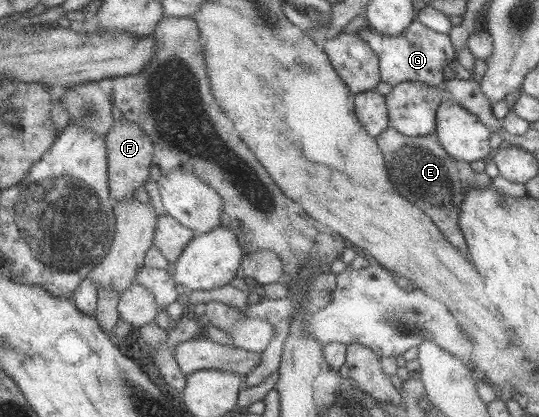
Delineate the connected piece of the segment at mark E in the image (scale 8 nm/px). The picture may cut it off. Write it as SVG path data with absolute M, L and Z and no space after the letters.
M387 126L374 138L385 161L388 179L395 191L406 201L417 205L422 213L431 219L441 235L445 236L445 241L469 259L465 239L457 224L459 205L471 187L483 189L492 183L492 179L484 171L475 173L468 161L459 161L451 157L441 147L435 134L409 137Z

